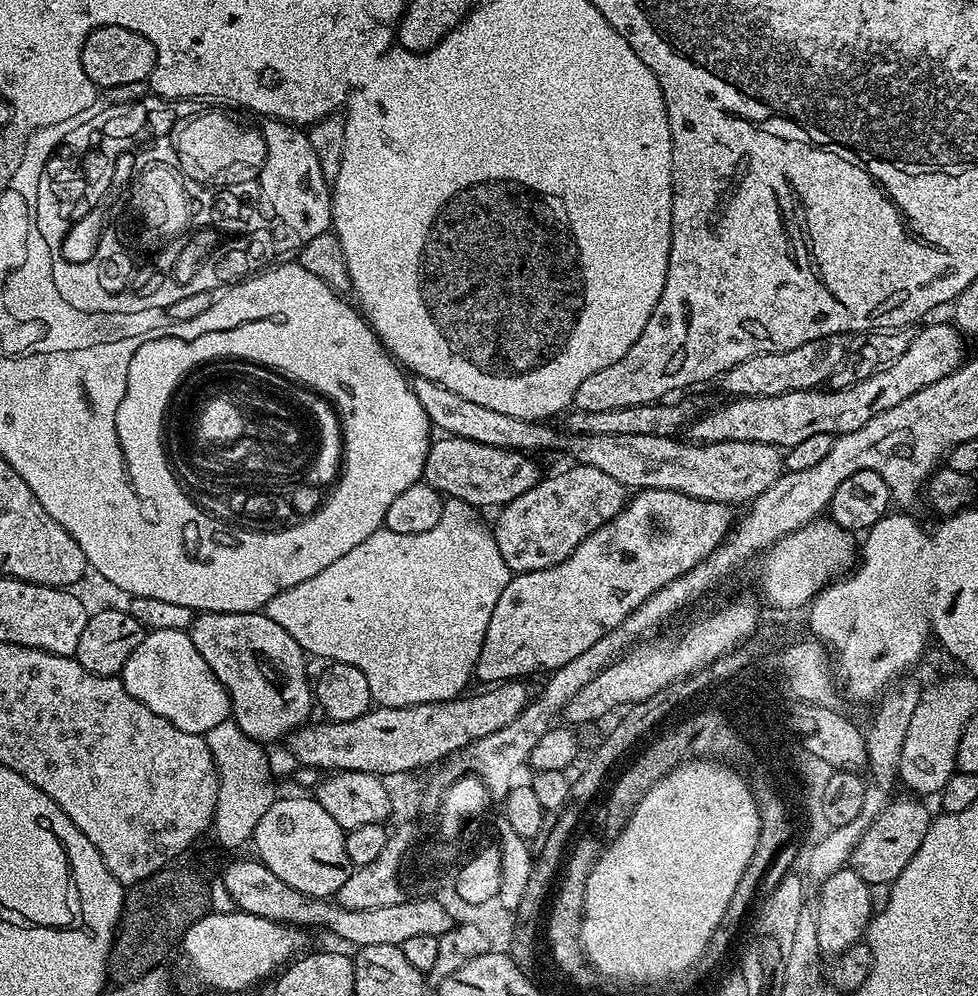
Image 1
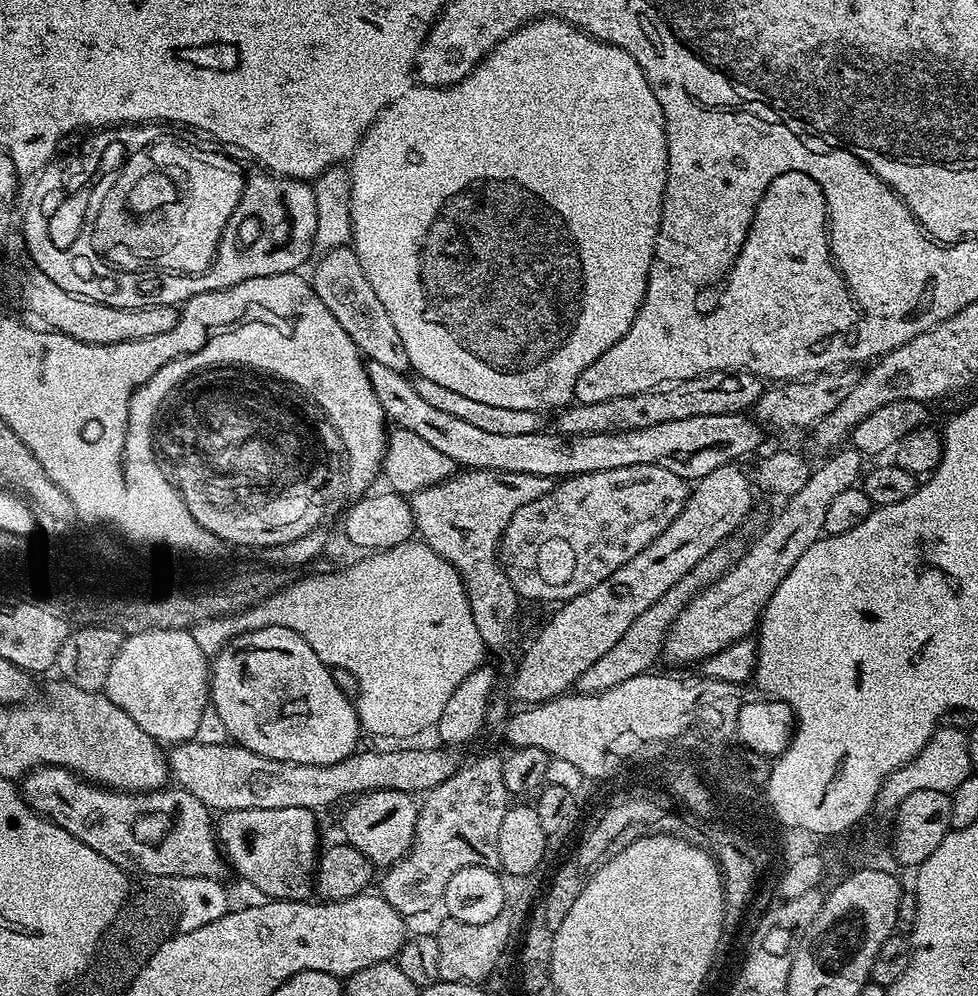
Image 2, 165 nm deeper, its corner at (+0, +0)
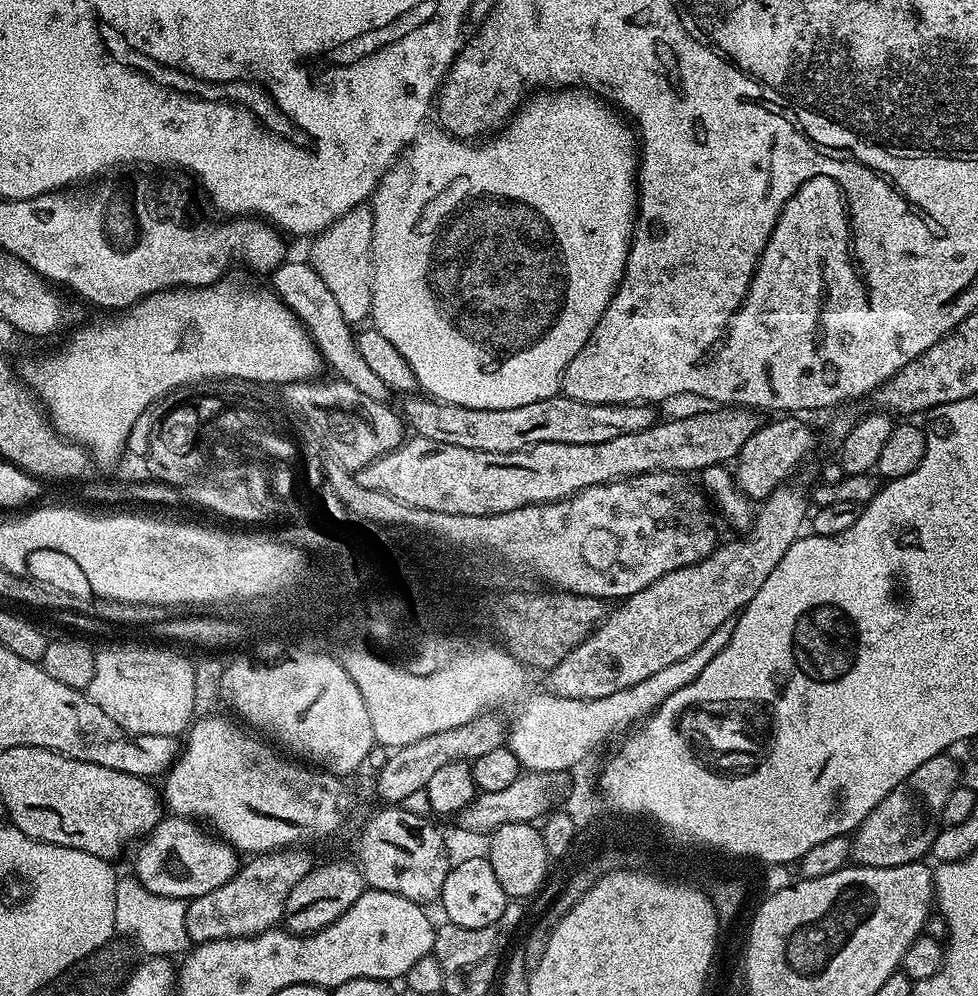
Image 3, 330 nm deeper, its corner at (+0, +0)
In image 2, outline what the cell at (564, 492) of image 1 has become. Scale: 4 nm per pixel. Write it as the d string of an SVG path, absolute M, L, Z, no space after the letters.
M653 464L622 466L561 479L553 483L542 498L530 502L530 506L522 506L522 510L510 518L510 526L506 526L500 539L500 566L525 601L569 600L590 590L590 586L598 586L598 582L610 578L618 566L626 566L634 554L646 550L646 546L650 546L650 542L654 542L654 538L658 538L658 534L662 534L681 513L689 491L687 481Z

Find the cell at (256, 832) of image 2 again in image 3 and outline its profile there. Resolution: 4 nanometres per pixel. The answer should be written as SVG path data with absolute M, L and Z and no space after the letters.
M172 816L161 819L155 830L139 841L136 850L136 861L132 864L135 880L152 895L165 896L170 899L185 902L196 900L202 894L210 894L210 890L218 890L218 886L226 886L226 882L230 882L230 878L234 878L238 871L238 863L236 864L238 853L235 848L231 848L229 844L215 835L209 834L197 821L183 817Z

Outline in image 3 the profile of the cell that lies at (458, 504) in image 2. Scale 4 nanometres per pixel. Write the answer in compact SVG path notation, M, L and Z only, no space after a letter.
M720 406L712 411L716 412L696 412L693 416L682 417L681 420L661 419L646 430L638 430L634 434L618 434L618 438L610 438L610 442L598 442L586 446L574 446L566 442L546 442L510 454L466 450L462 446L439 444L430 438L413 435L405 439L404 443L393 452L370 461L366 467L355 473L355 477L362 486L390 494L393 500L401 500L402 503L415 508L463 516L502 514L510 510L518 510L527 504L549 504L555 500L564 500L584 488L595 484L608 484L611 480L624 480L627 476L637 476L647 472L696 474L701 469L715 464L727 465L739 457L740 448L758 431L762 416L759 411L750 408L731 406Z

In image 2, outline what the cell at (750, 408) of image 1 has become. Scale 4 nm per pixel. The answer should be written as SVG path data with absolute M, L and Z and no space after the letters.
M368 360L366 364L370 386L374 386L374 394L378 394L378 402L382 406L385 417L395 427L405 428L418 434L430 446L435 446L442 454L447 454L461 469L471 470L485 468L491 472L513 472L514 474L538 474L553 478L567 478L578 474L590 474L602 470L614 470L622 466L662 466L662 470L670 470L678 478L687 482L700 480L710 470L718 470L718 466L735 464L743 461L747 452L752 452L764 440L765 429L748 414L706 414L702 418L682 418L682 422L662 422L662 426L646 426L646 430L626 430L618 434L561 434L556 430L545 430L534 434L489 434L486 430L459 418L445 414L421 398L415 383L407 375L389 370L379 362Z

